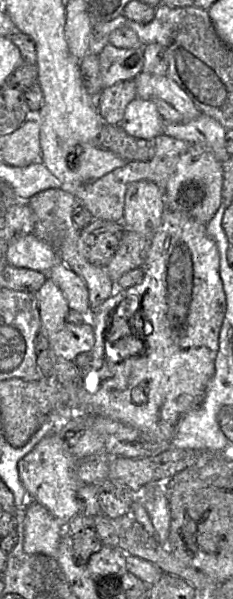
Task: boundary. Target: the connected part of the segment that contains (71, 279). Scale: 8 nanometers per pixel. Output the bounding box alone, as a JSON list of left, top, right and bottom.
[48,261,90,314]

